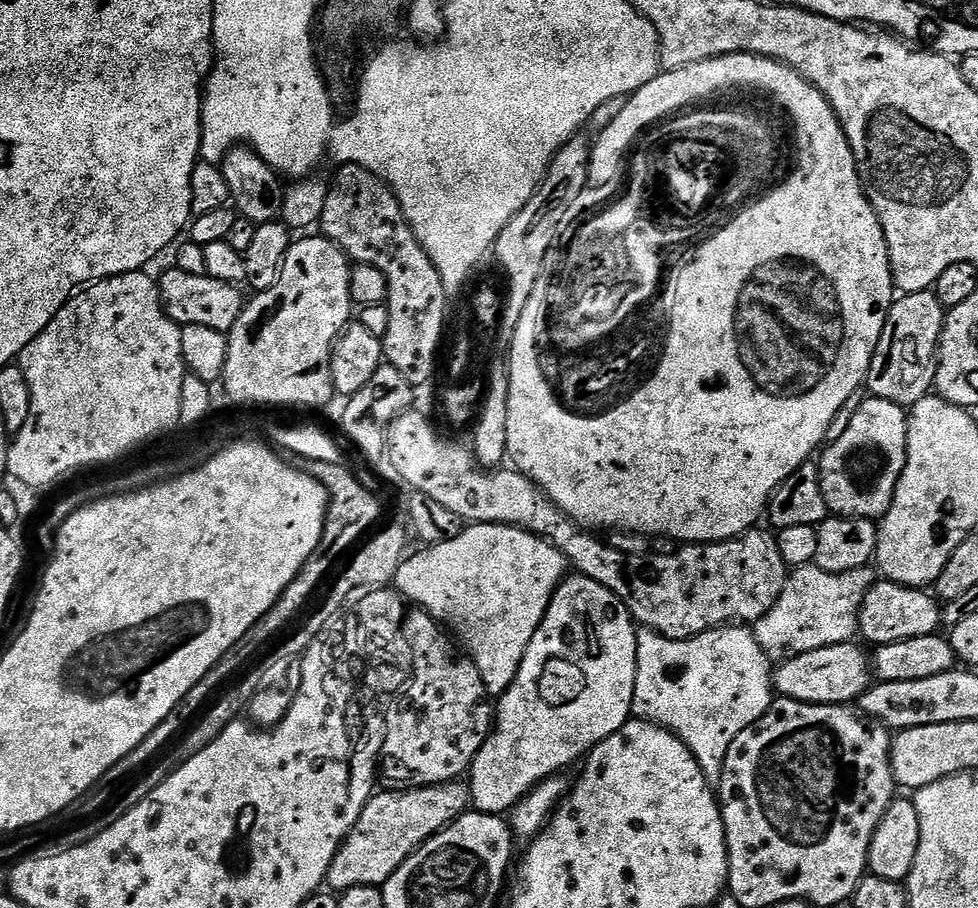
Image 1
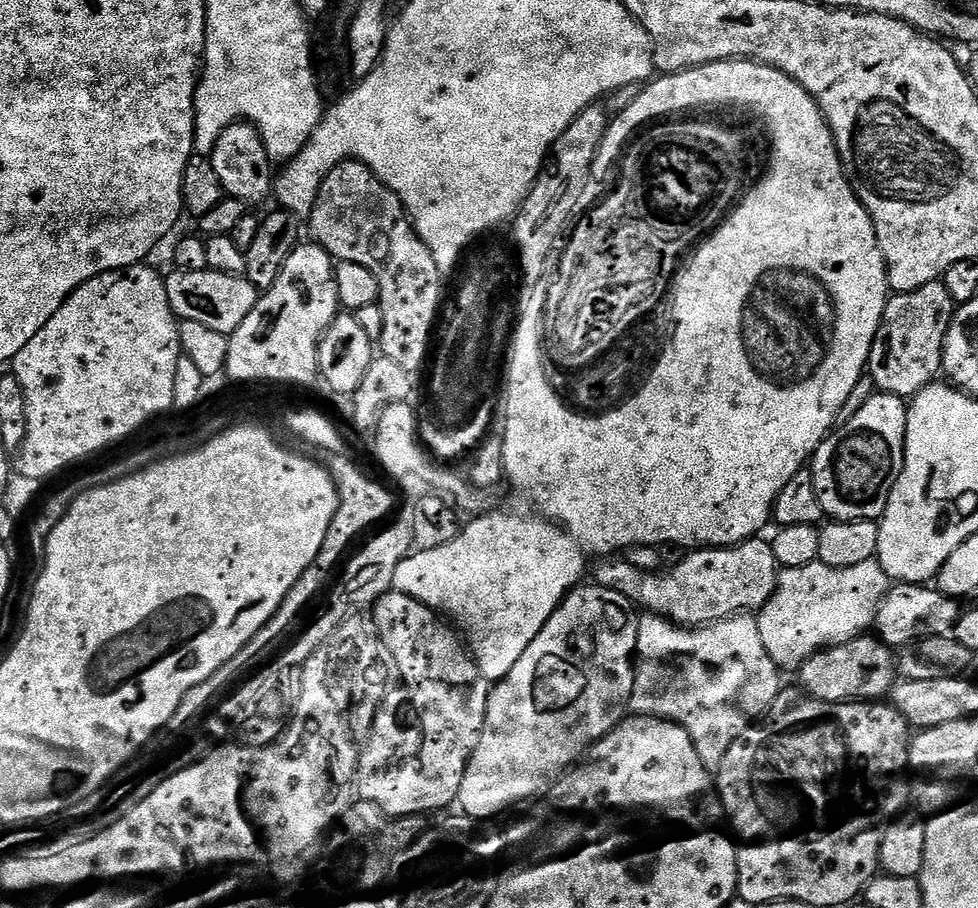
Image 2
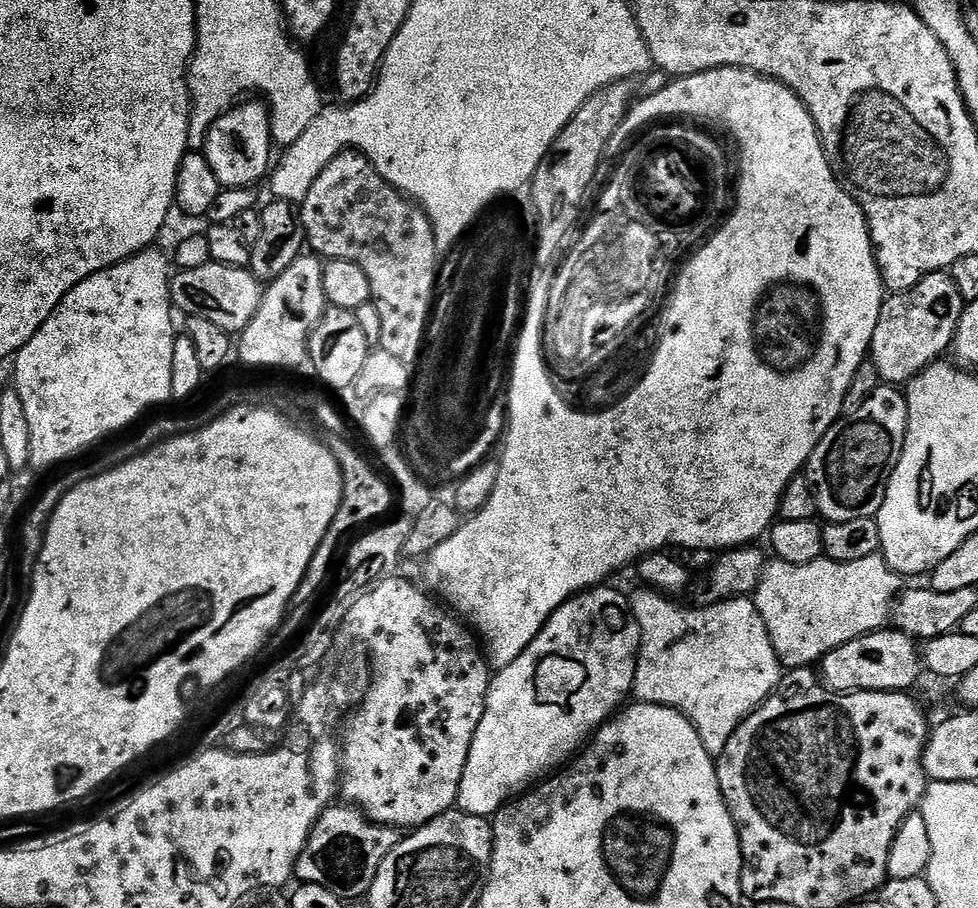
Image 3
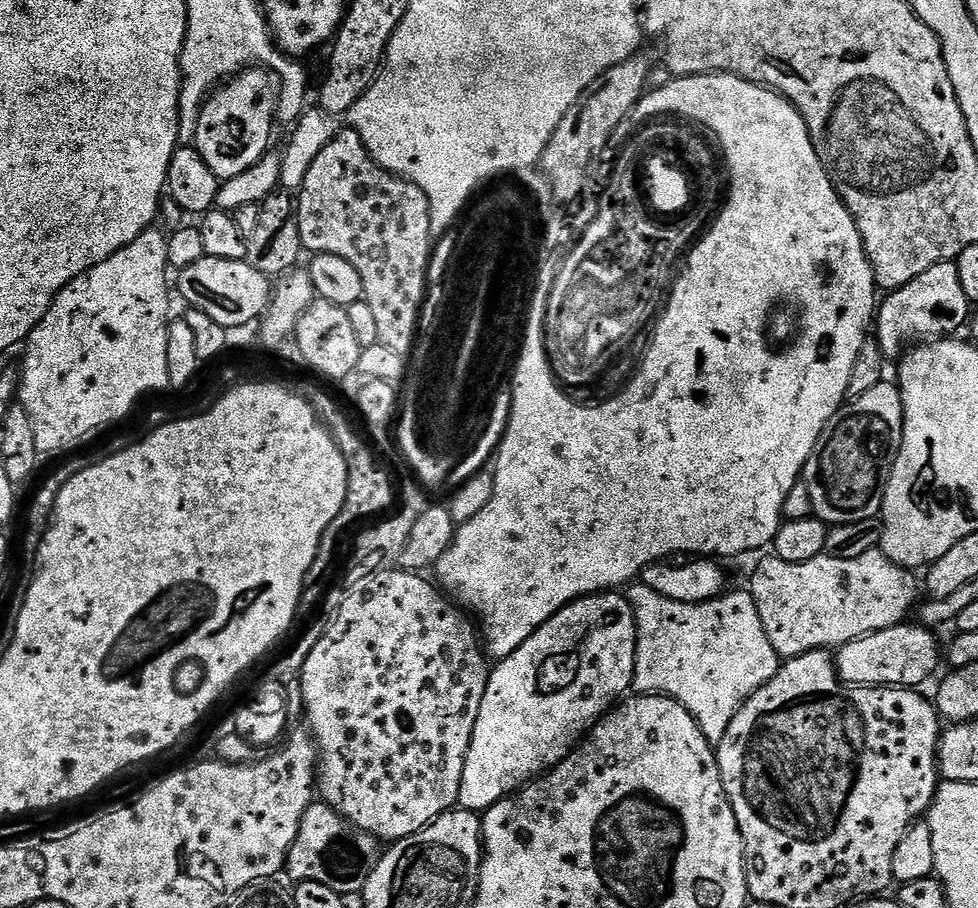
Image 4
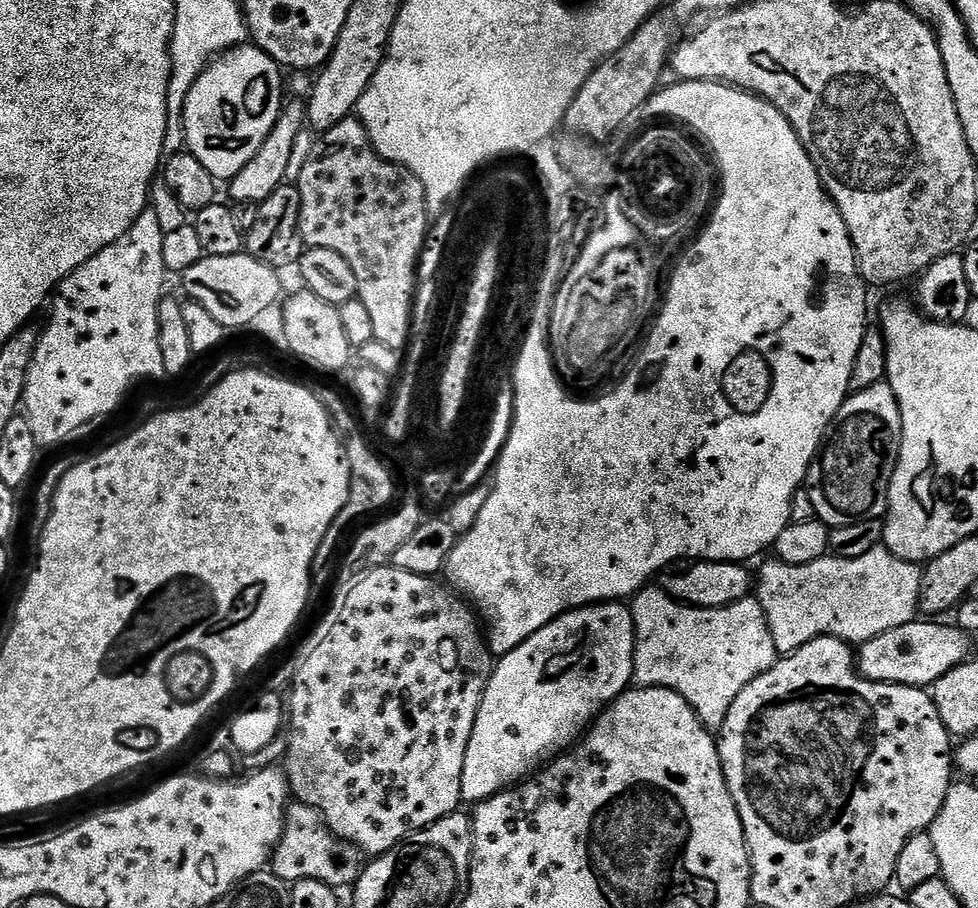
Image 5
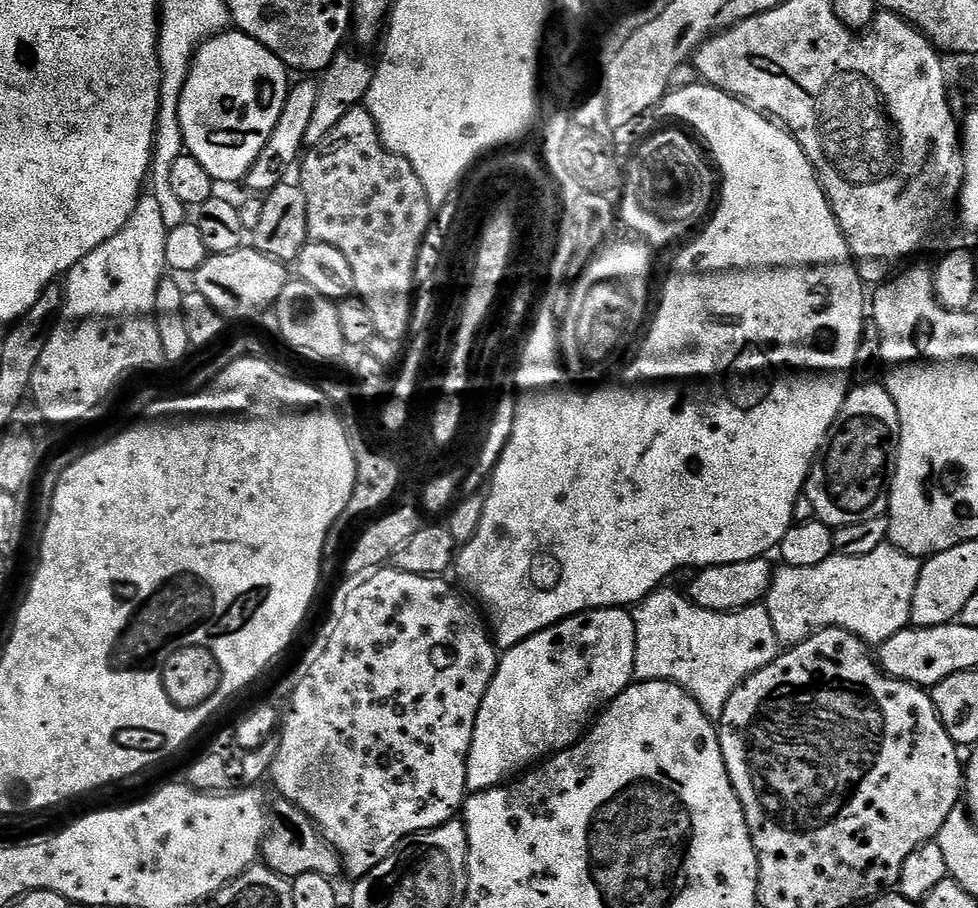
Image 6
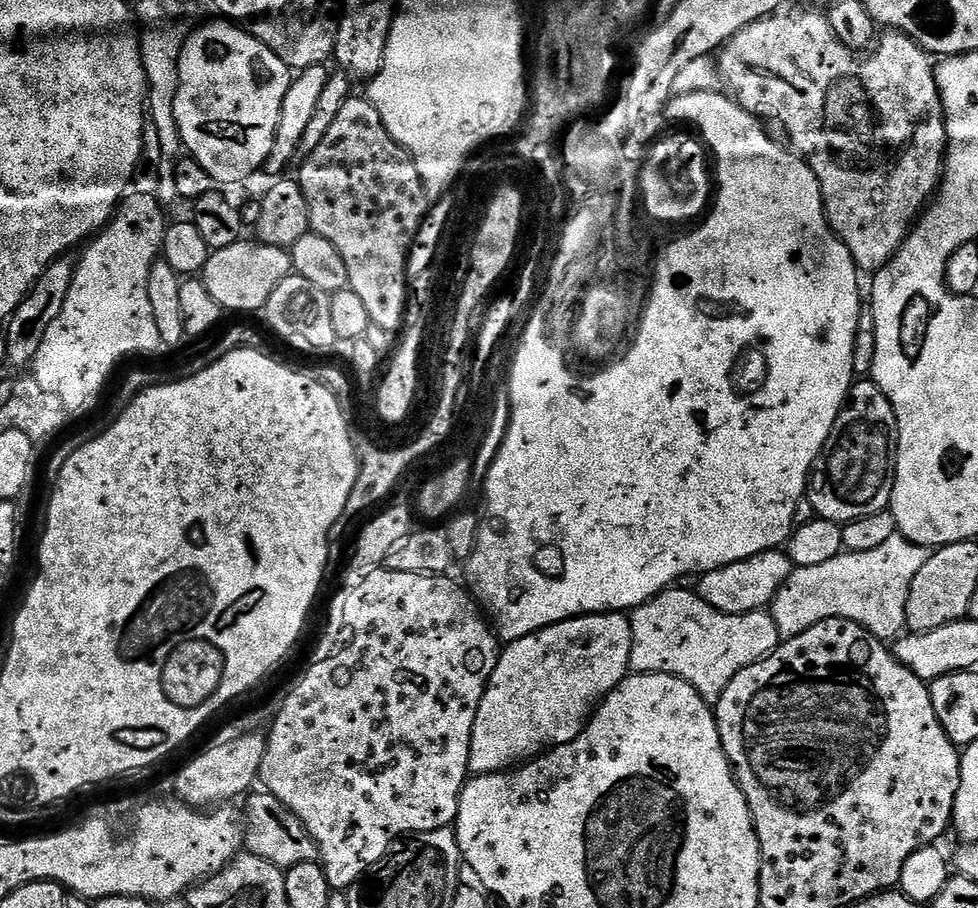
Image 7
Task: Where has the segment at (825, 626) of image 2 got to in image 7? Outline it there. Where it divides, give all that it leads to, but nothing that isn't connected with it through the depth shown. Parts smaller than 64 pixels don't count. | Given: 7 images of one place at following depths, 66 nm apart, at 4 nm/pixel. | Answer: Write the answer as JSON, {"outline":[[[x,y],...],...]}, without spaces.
{"outline":[[[897,534],[875,550],[843,551],[819,566],[793,567],[770,605],[781,637],[797,636],[818,622],[842,618],[858,622],[882,641],[895,641],[906,628],[906,602],[910,598],[910,586],[918,570],[926,566],[929,555],[929,549]]]}

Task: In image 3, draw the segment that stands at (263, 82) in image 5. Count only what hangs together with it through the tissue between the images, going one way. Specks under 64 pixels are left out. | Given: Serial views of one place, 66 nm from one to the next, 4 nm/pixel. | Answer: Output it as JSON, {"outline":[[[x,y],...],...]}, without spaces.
{"outline":[[[237,103],[210,126],[203,146],[204,157],[210,162],[210,170],[218,174],[218,182],[224,188],[252,188],[267,177],[273,163],[272,126],[268,122],[269,111],[263,103]]]}

